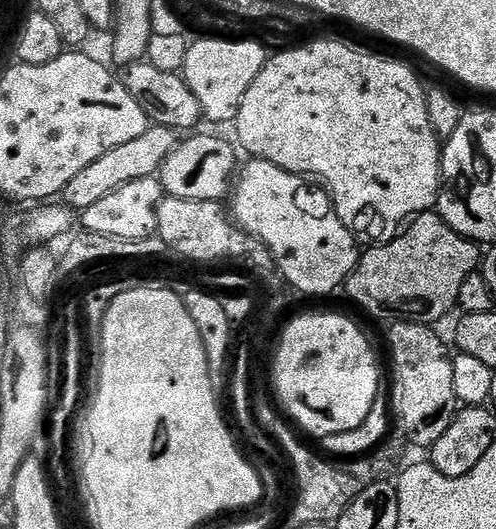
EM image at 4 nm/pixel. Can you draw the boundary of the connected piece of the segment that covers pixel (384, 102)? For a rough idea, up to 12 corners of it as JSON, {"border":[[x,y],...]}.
{"border":[[343,41],[270,58],[237,145],[327,184],[370,247],[436,208],[407,65]]}

